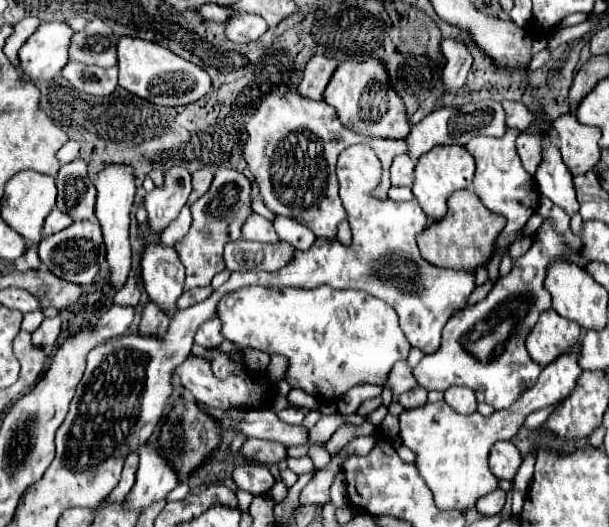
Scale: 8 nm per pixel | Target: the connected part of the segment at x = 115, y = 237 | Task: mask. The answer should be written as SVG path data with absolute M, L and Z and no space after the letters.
M108 165L104 173L96 175L96 219L102 227L104 245L106 245L106 261L110 267L110 285L112 289L122 289L130 277L130 241L128 241L128 227L130 227L130 207L134 201L136 185L132 169L126 165Z

